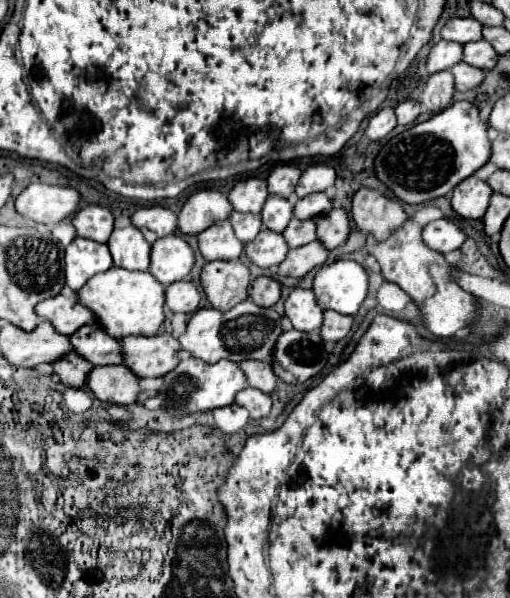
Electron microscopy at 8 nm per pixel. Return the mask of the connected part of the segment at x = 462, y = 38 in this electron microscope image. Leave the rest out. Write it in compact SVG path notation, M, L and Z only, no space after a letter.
M452 18L442 28L442 38L454 40L460 44L466 44L472 40L482 40L482 24L476 18Z

